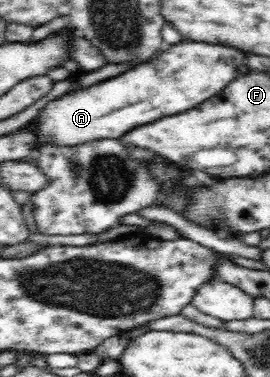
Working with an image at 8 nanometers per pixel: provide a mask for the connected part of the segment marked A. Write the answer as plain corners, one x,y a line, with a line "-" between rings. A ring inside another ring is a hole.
186,39
178,43
176,45
167,45
164,48
164,53
158,53
158,55
154,55
150,61
144,61
137,65
134,68
134,71
125,71
116,77
108,78
98,83
89,85
85,88
78,88
76,90
72,90
67,94
63,94
61,97
57,99
52,99
52,101
48,101
42,109
40,109
40,113
38,113
33,119
30,125
26,124
25,126
29,127
29,131
33,133
35,137
35,147
46,147
46,145
51,145
51,147
80,147
80,145
86,145
86,143
94,143
94,141
100,141
100,139
114,139
118,141
119,139
124,138
126,133
130,133
130,131
134,131
134,129
138,129
138,127
142,127
142,125
148,125
148,123
154,123
154,121
158,121
158,119
162,119
162,117
168,117
172,115
176,115
177,113
182,113
196,107
196,105
203,103
213,97
218,93
221,89
224,89
236,76
240,75
236,68
242,63
245,63
245,55
246,53
240,53
237,49
226,49
223,45
212,45
211,43
200,43
198,41
187,41

